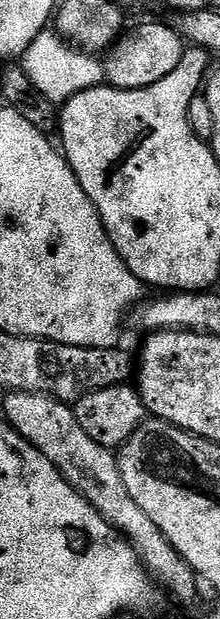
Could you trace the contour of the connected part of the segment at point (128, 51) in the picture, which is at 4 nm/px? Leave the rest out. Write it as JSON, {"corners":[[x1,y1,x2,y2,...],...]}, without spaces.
{"corners":[[169,23,142,24,118,37,104,56,106,65,105,83,111,88,140,90,168,78,176,66,180,66,184,41]]}

